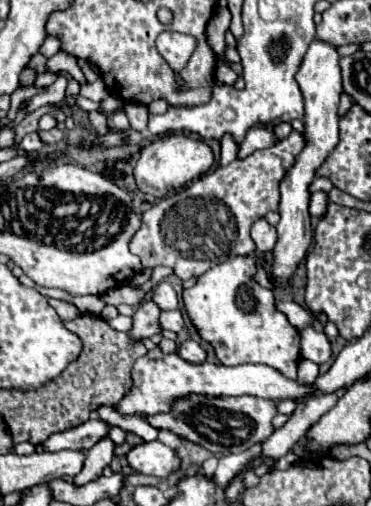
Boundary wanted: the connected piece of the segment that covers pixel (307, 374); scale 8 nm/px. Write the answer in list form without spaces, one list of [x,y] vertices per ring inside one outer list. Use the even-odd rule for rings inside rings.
[[[300,361],[298,365],[298,379],[300,381],[314,381],[318,377],[318,364],[312,363],[312,361]]]

